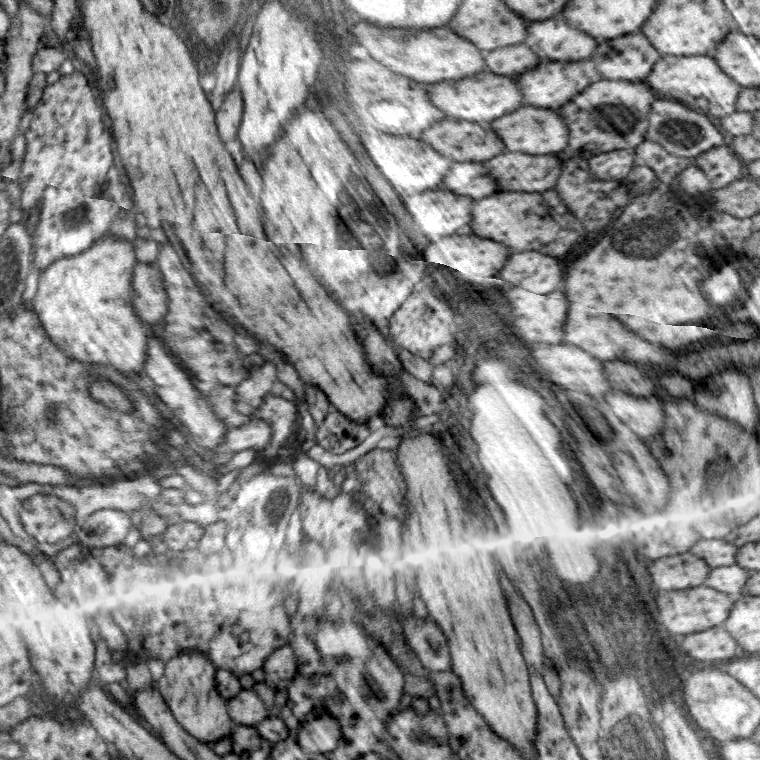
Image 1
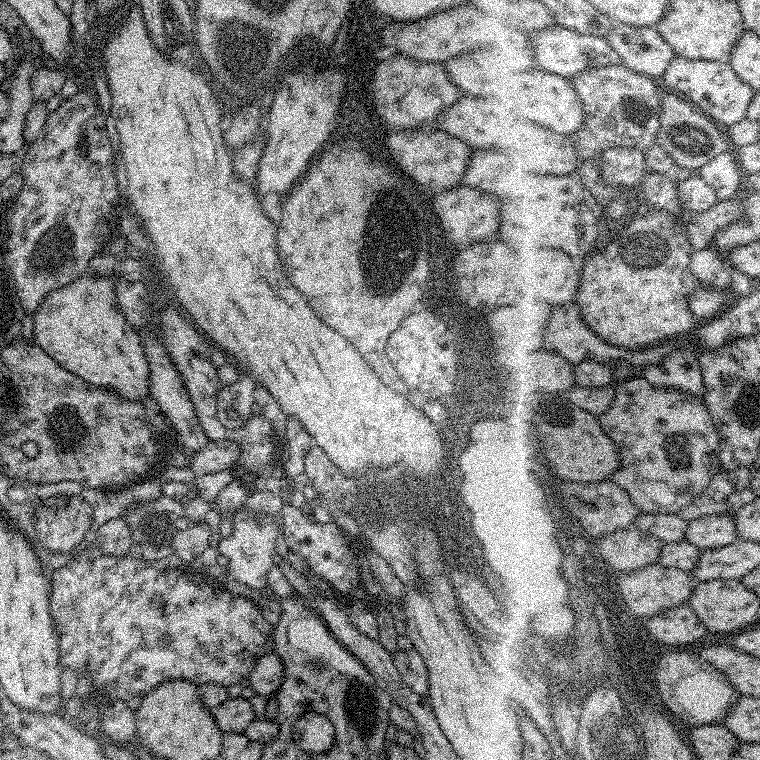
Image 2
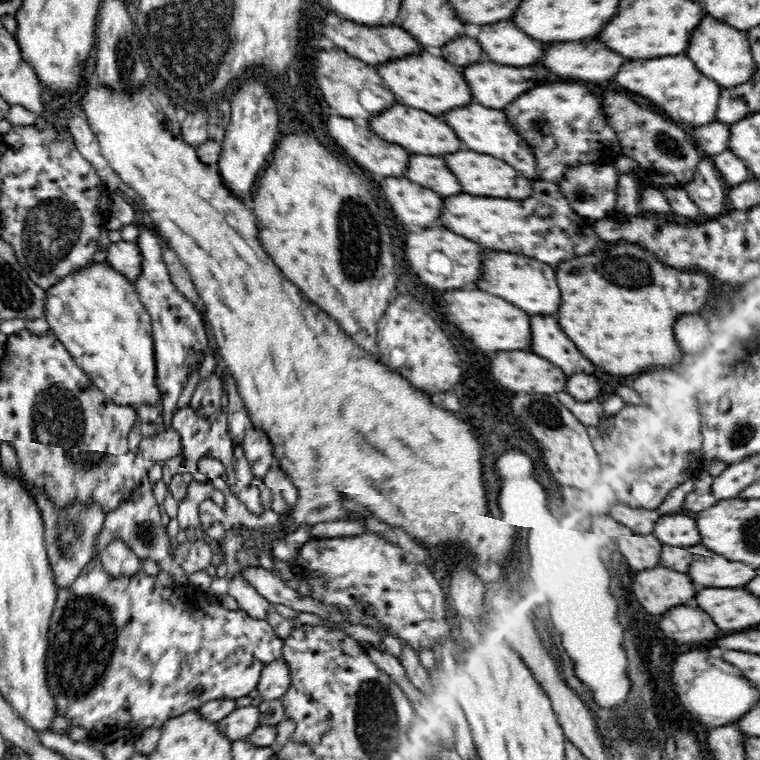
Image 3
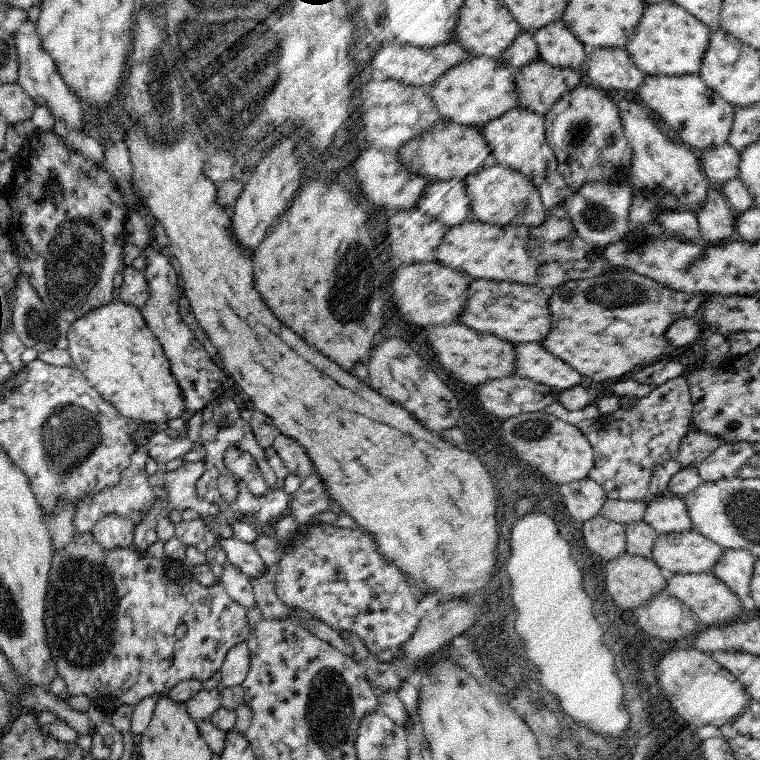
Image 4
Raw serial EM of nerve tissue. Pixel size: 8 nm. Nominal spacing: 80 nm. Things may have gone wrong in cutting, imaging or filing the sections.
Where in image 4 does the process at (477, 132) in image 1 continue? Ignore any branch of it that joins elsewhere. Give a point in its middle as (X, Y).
(444, 152)

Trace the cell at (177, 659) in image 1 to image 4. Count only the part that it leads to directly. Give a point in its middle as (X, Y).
(170, 744)

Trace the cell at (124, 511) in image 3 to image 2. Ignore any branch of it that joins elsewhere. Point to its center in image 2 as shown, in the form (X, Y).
(153, 524)

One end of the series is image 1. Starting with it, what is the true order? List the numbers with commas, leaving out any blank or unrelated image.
1, 2, 3, 4

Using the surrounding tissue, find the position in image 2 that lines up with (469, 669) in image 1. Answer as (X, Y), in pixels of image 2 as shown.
(445, 694)

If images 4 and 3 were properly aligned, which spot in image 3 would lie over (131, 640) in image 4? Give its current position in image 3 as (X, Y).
(136, 673)

